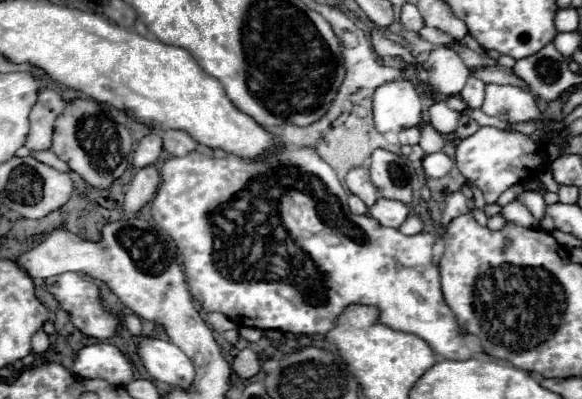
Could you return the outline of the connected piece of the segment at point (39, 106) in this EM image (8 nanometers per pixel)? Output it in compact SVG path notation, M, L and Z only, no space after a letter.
M41 91L37 97L37 103L31 109L29 121L31 121L31 129L27 133L25 139L25 147L31 151L39 151L39 149L49 149L51 147L51 137L53 137L53 123L57 119L57 115L63 111L65 107L65 99L55 93L55 91Z

